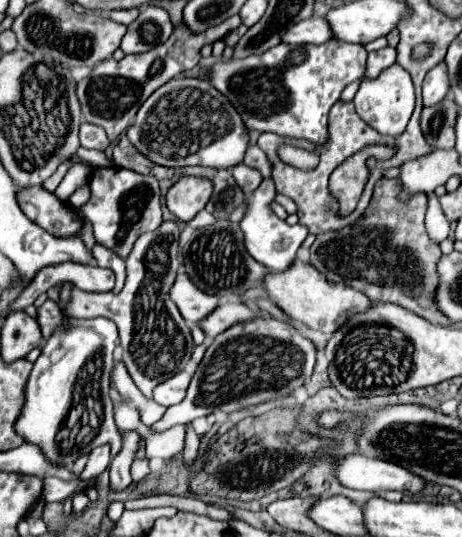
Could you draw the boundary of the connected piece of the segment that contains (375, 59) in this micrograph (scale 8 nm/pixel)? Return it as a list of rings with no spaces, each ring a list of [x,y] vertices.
[[[387,46],[387,48],[383,48],[383,50],[377,50],[377,52],[371,52],[369,54],[369,58],[367,58],[367,72],[363,74],[363,76],[367,76],[367,78],[377,78],[385,68],[389,68],[391,64],[395,64],[395,48],[391,48],[391,46]]]

